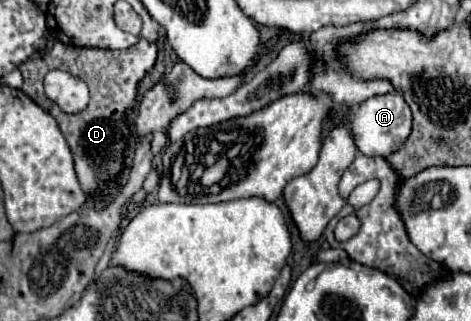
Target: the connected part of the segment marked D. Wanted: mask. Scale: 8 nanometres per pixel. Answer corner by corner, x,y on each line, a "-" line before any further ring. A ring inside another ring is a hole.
139,38
139,42
125,50
101,50
101,48
81,48
81,46
69,46
59,40
53,42
51,50
43,54
37,60
27,60
19,66
23,74
23,92
35,100
45,112
59,114
57,106
51,104
51,100
43,92
43,78
51,70
63,70
79,80
83,80
89,86
89,106
79,114
65,114
63,118
55,118
69,148
75,158
75,170
77,178
83,186
83,190
93,196
97,186
109,178
115,178
119,170
123,168
123,150
125,140
129,136
127,126
123,126
125,110
133,104
137,94
137,82
151,70
157,58
157,46
145,38

